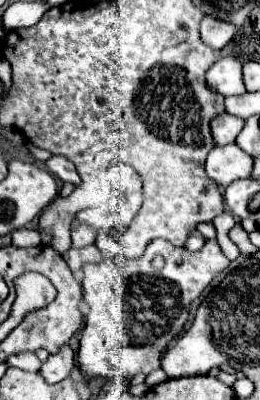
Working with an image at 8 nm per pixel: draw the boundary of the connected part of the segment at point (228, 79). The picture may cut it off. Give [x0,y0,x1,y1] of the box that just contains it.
[206,57,244,97]

